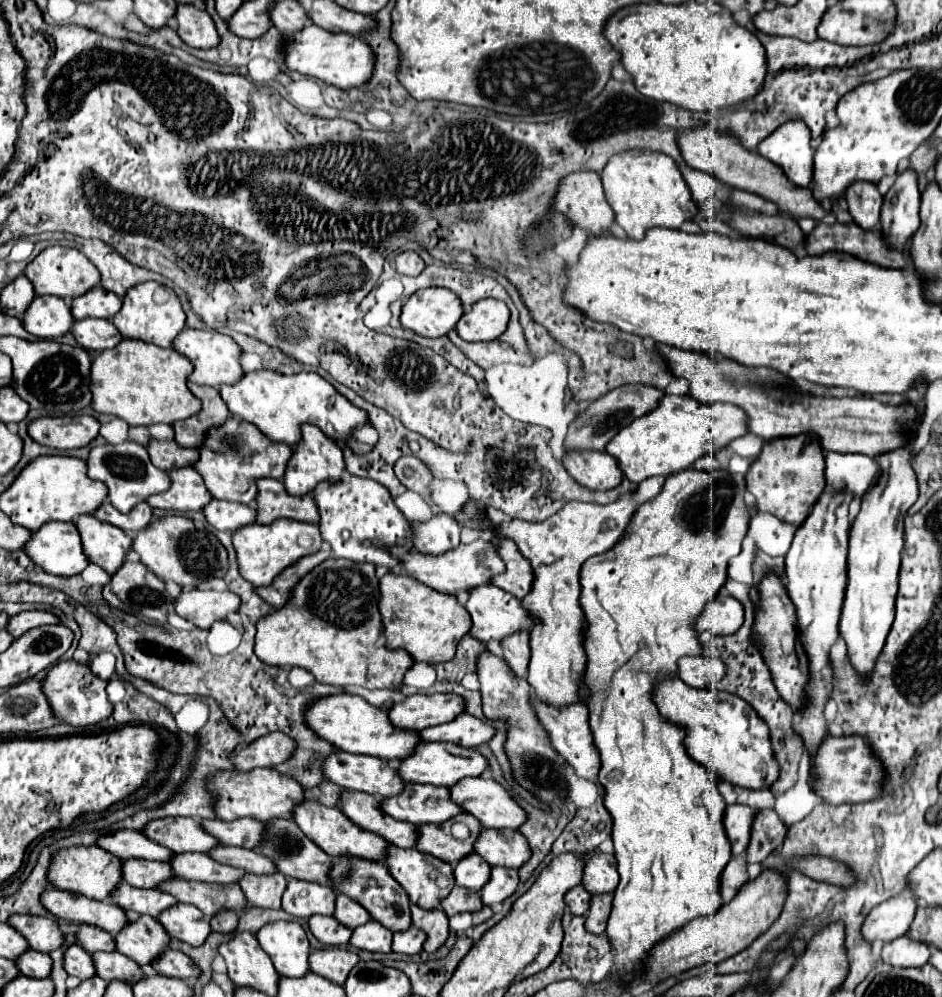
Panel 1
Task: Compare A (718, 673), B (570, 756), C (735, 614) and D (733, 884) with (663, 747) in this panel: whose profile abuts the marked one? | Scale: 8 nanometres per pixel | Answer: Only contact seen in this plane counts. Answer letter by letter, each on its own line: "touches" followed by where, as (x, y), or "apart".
A: touches (685, 656)
B: touches (594, 741)
C: touches (702, 611)
D: touches (719, 881)

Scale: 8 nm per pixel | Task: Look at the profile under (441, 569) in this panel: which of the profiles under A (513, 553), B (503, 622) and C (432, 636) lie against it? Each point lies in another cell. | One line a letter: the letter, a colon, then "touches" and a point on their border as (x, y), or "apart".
A: touches (500, 558)
B: touches (479, 586)
C: touches (429, 586)

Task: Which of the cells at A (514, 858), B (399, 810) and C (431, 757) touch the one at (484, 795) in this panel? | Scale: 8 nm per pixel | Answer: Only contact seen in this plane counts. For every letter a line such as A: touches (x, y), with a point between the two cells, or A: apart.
A: touches (500, 828)
B: touches (454, 802)
C: touches (463, 778)

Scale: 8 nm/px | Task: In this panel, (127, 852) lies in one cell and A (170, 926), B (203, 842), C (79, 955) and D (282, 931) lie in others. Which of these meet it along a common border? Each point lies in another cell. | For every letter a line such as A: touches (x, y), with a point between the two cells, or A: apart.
A: apart
B: touches (156, 842)
C: apart
D: apart

